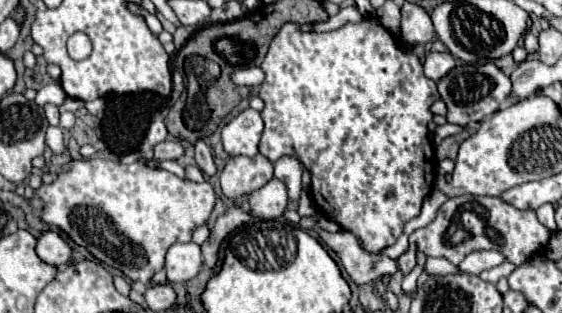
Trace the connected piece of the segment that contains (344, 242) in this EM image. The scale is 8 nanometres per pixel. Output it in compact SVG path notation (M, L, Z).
M316 215L310 219L302 219L300 227L302 229L314 229L318 231L318 235L324 239L324 243L340 257L346 273L350 275L350 279L356 285L366 285L372 283L384 275L394 275L396 273L396 261L390 259L388 255L374 255L368 253L366 249L360 247L358 239L350 233L350 231L340 231L340 233L328 233L318 229L316 223Z

